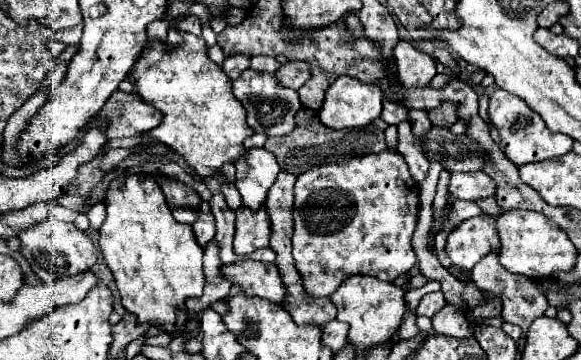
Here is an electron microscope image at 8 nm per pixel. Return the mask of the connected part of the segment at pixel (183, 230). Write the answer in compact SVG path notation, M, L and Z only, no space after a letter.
M119 175L107 189L105 207L107 219L99 229L99 247L115 277L123 307L135 313L139 323L159 327L163 333L169 333L171 339L195 337L187 327L175 327L175 313L185 309L189 297L201 297L205 285L203 249L193 237L191 225L181 225L173 219L161 187L153 177L139 179L137 175Z

